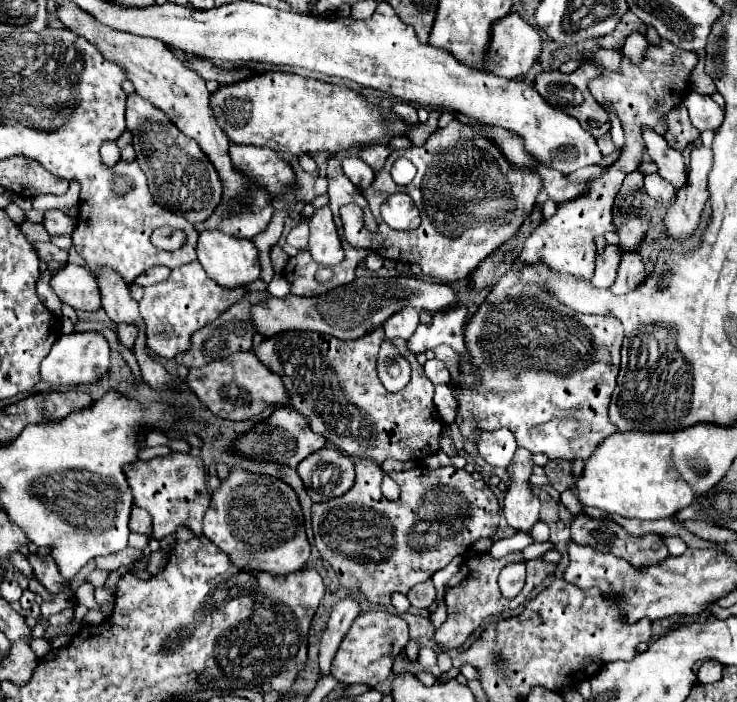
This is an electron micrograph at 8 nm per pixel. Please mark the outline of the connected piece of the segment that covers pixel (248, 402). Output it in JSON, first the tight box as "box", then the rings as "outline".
{"box":[187,353,291,421],"outline":[[[233,353],[231,357],[223,357],[219,361],[211,361],[199,369],[189,369],[187,385],[197,393],[199,401],[217,417],[243,421],[259,415],[263,407],[279,407],[291,405],[287,391],[283,387],[281,377],[271,373],[255,353]]]}

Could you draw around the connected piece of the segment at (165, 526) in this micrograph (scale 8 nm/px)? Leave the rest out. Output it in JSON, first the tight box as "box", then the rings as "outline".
{"box":[123,453,211,539],"outline":[[[171,453],[163,457],[153,457],[149,461],[137,459],[131,465],[125,465],[123,469],[125,469],[127,483],[133,491],[133,503],[149,511],[153,519],[155,539],[163,539],[175,533],[179,527],[191,529],[193,533],[197,533],[197,537],[203,535],[201,523],[209,507],[211,495],[207,491],[205,465],[201,457],[192,456],[189,453]]]}

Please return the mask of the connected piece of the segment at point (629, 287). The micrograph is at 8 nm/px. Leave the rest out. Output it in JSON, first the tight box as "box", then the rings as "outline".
{"box":[611,253,645,295],"outline":[[[623,253],[621,255],[621,265],[617,269],[617,279],[611,285],[611,291],[617,295],[631,293],[639,289],[645,281],[645,263],[637,253]]]}

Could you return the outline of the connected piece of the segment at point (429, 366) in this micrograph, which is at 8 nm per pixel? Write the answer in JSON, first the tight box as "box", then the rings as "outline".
{"box":[425,359,451,385],"outline":[[[431,359],[431,361],[425,363],[425,375],[427,375],[435,385],[439,385],[439,383],[449,383],[449,381],[451,381],[451,375],[449,375],[447,367],[445,367],[443,361],[439,361],[439,359]]]}

